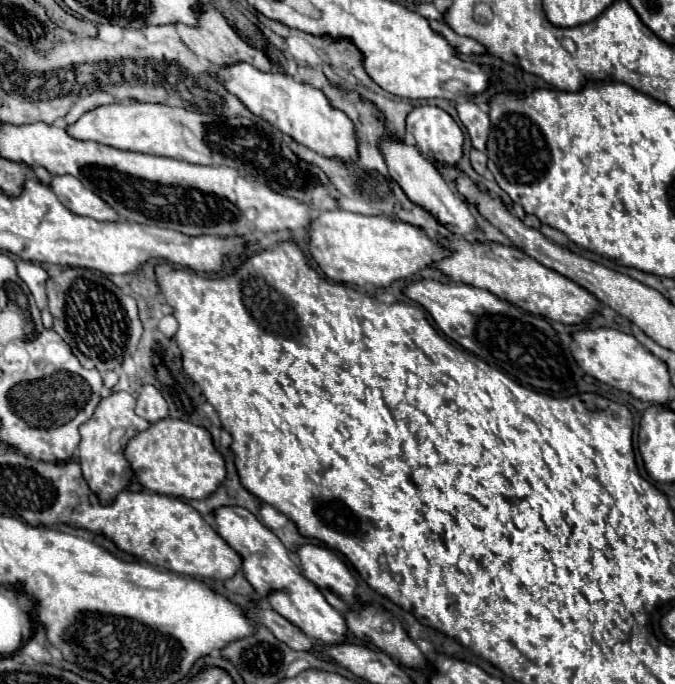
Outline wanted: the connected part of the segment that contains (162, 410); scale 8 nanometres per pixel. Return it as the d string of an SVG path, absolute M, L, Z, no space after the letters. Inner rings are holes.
M151 384L141 386L141 392L137 396L137 414L143 416L145 420L149 420L151 424L169 416L167 402L155 386L151 386Z

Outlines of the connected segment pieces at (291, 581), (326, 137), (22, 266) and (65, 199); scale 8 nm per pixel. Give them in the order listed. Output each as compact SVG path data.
M217 508L213 512L213 522L217 526L219 536L235 548L243 556L243 574L255 588L259 596L265 596L269 588L277 588L273 596L269 596L269 604L275 612L285 616L291 624L297 624L307 636L313 636L313 640L323 644L335 644L343 642L347 634L347 626L343 620L343 614L337 612L299 570L295 562L291 562L287 548L281 544L281 540L263 526L255 514L251 514L247 508Z
M237 62L233 66L219 68L217 76L223 80L225 88L235 94L255 116L267 120L271 126L281 128L299 144L311 148L325 158L337 158L341 162L357 162L357 136L351 118L333 108L329 98L303 82L297 82L285 74L261 72L251 64Z
M21 260L21 262L17 264L17 272L19 272L19 276L25 280L25 284L29 286L29 290L31 290L35 302L37 302L37 308L39 308L39 310L45 310L45 308L47 308L45 280L49 278L49 274L45 272L45 268L43 268L41 264Z
M55 176L51 180L51 190L67 206L71 212L79 216L89 216L99 222L117 222L119 216L105 200L101 200L95 192L89 192L75 176Z

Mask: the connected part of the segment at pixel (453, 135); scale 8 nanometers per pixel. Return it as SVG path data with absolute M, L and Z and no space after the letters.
M415 106L407 116L407 132L415 136L417 150L431 162L457 164L463 156L463 132L439 106Z

